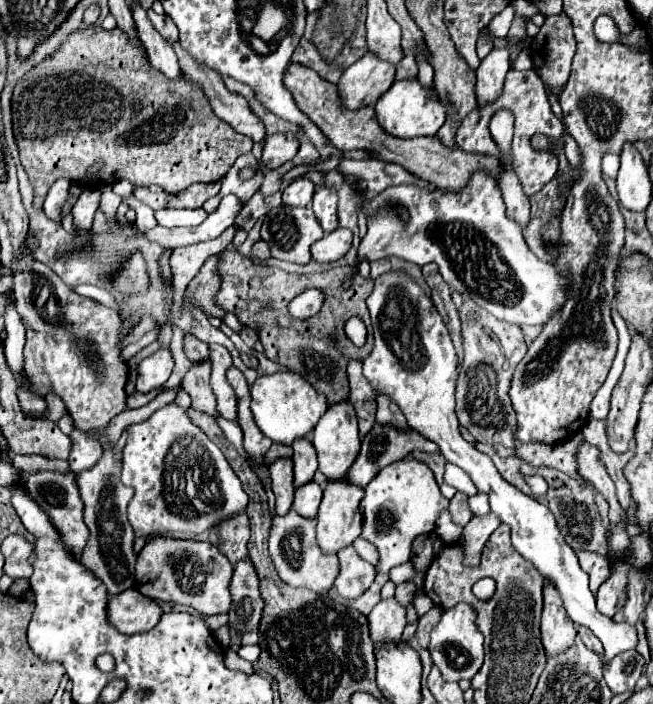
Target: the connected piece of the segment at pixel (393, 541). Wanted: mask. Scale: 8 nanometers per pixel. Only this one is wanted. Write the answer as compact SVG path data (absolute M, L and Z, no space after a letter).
M402 459L384 467L364 489L362 533L360 537L378 549L378 573L412 559L412 543L418 535L428 535L436 527L438 515L448 509L448 499L440 493L434 473L416 459Z

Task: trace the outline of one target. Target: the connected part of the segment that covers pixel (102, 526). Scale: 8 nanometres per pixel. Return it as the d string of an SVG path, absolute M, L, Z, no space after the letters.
M100 439L104 447L104 457L92 467L78 475L78 489L80 497L84 501L84 521L90 529L90 537L86 543L86 549L82 551L80 561L102 579L110 595L122 593L124 589L134 587L134 563L136 555L132 551L134 545L134 533L126 517L128 501L132 499L134 489L120 483L120 465L114 463L112 447L104 439Z

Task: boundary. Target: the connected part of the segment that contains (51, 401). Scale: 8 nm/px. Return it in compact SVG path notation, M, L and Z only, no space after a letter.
M46 393L46 401L48 401L48 419L54 423L60 421L66 415L64 401L56 393Z

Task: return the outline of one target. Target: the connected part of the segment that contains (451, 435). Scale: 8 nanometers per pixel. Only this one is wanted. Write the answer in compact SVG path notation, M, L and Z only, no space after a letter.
M396 271L384 273L374 281L374 291L370 293L366 305L370 309L376 341L374 349L364 359L364 377L370 381L374 391L388 395L404 413L408 425L422 433L426 439L434 441L446 461L462 467L476 485L478 493L486 493L490 497L490 509L500 517L502 523L512 529L514 549L558 589L570 619L576 625L586 625L588 629L592 629L592 633L602 641L604 665L608 665L614 655L636 649L636 627L618 625L610 617L598 613L596 597L588 587L588 573L582 571L576 553L558 531L556 519L550 509L546 509L534 497L518 491L498 473L488 455L480 453L474 445L462 439L458 431L458 417L454 413L454 389L458 379L456 351L434 303L408 275Z

